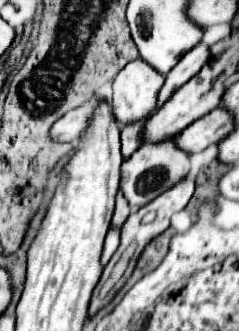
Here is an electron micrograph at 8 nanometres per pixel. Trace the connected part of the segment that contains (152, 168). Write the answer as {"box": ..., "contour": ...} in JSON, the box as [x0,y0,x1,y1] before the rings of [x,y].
{"box":[120,136,190,212],"contour":[[[176,136],[166,138],[162,142],[144,142],[124,164],[120,174],[120,188],[130,202],[132,212],[150,204],[156,196],[170,190],[182,178],[190,174],[190,154],[176,146]]]}

